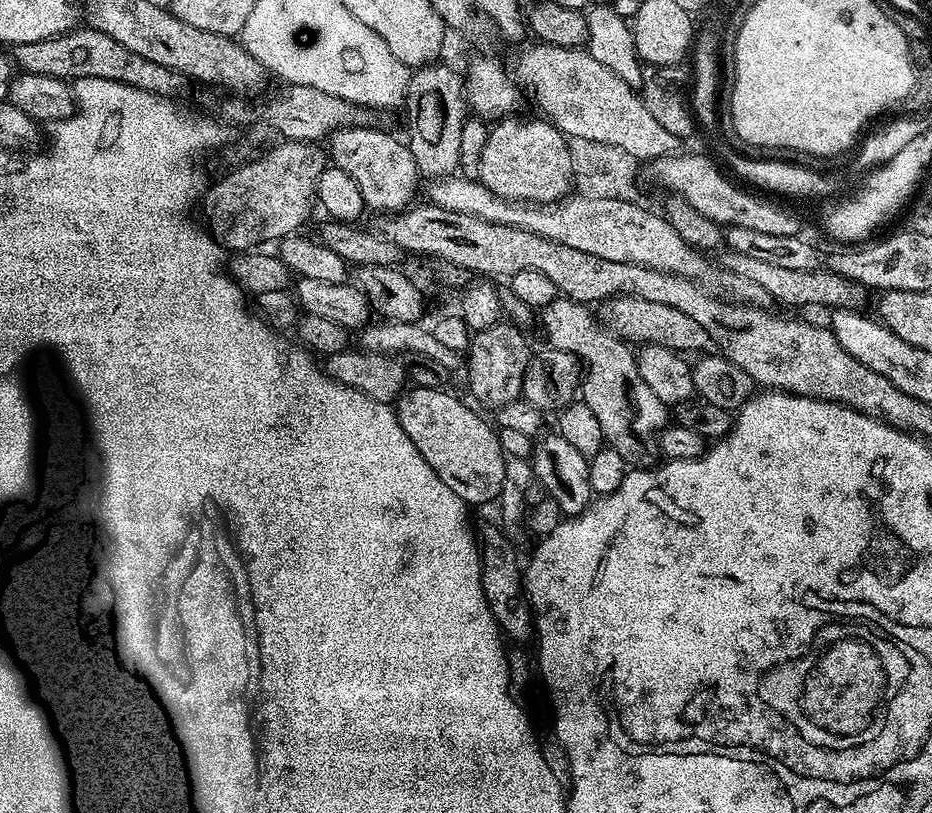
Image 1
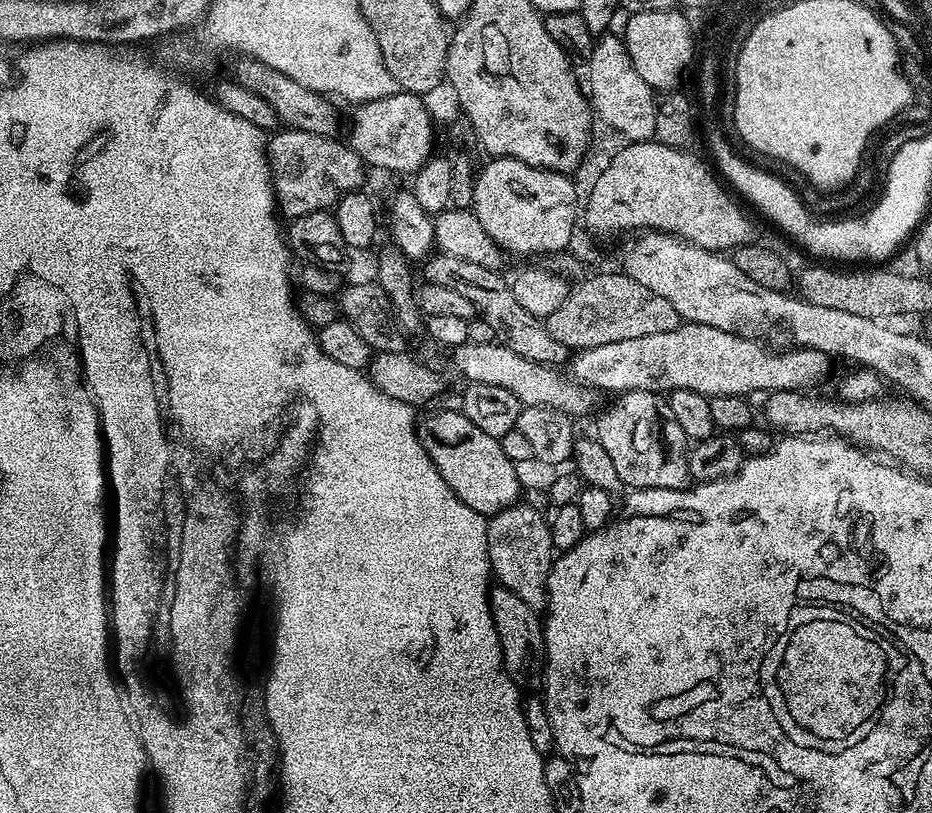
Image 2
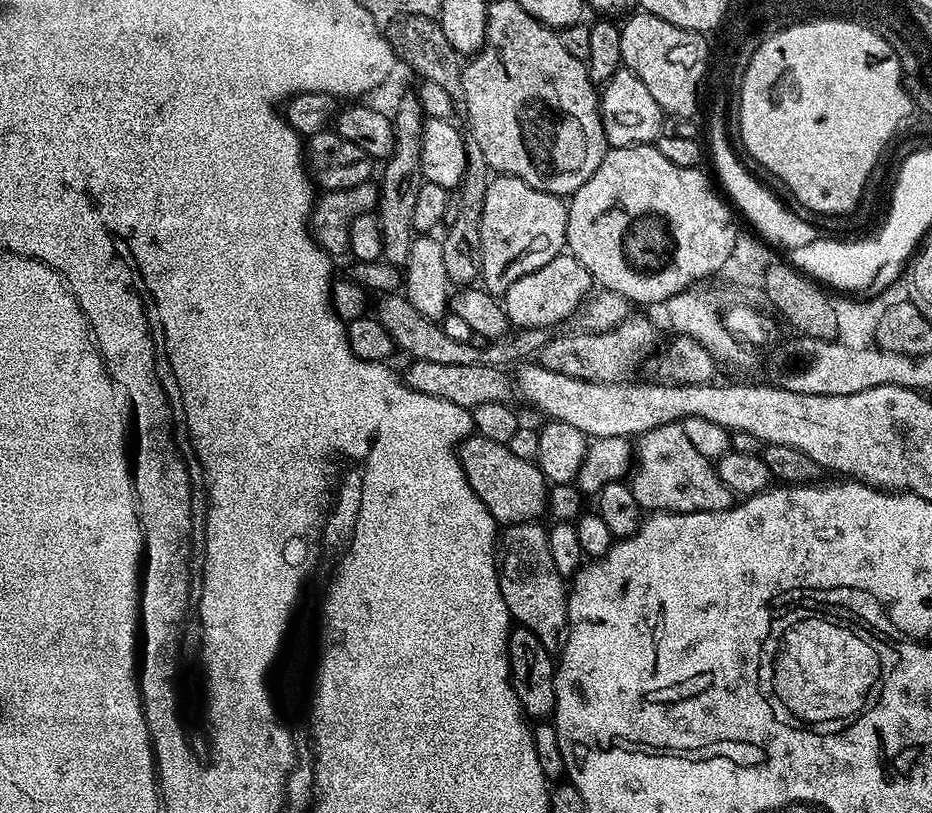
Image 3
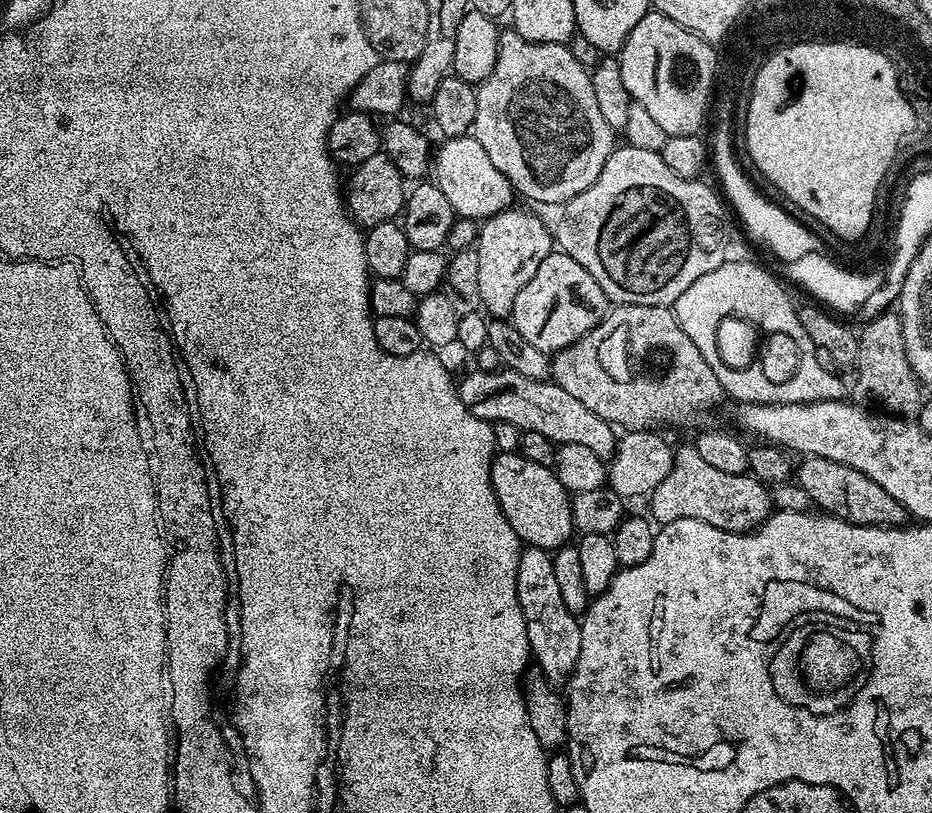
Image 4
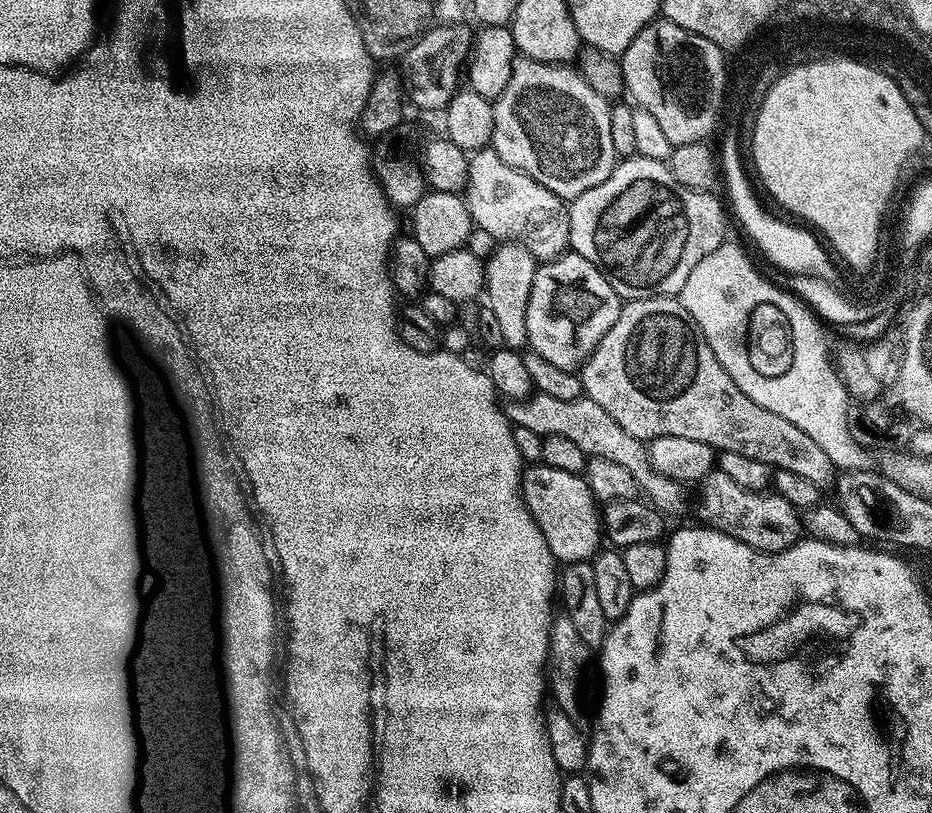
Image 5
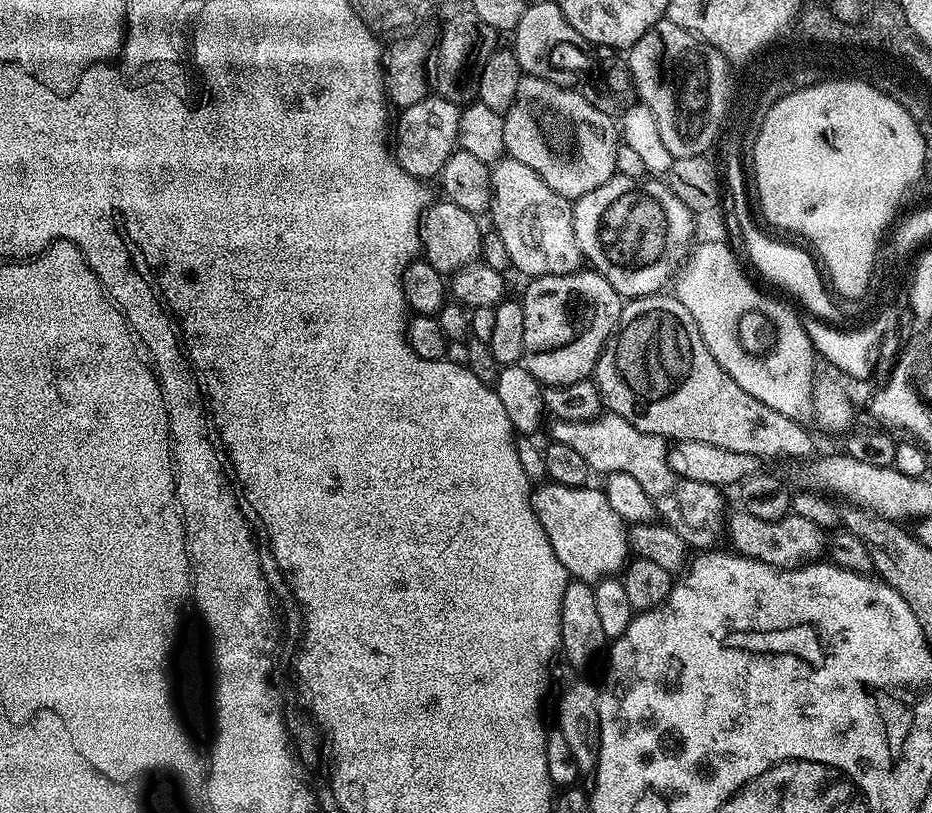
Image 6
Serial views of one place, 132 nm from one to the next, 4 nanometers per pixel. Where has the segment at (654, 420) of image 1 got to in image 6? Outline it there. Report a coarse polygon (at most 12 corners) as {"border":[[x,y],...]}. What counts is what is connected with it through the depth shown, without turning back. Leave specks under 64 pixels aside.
{"border":[[737,510],[726,536],[739,555],[802,568],[826,552],[825,529],[791,514]]}

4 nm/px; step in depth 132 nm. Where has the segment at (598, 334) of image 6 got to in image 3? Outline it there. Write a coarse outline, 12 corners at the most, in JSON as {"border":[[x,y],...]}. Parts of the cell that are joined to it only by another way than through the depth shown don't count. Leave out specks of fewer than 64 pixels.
{"border":[[571,254],[518,278],[509,325],[551,329],[584,303],[592,276]]}

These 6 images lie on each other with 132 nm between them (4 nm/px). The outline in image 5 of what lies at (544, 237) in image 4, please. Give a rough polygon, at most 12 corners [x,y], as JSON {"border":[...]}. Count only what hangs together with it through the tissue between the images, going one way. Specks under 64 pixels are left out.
{"border":[[501,243],[484,265],[499,343],[527,345],[526,306],[538,262]]}

